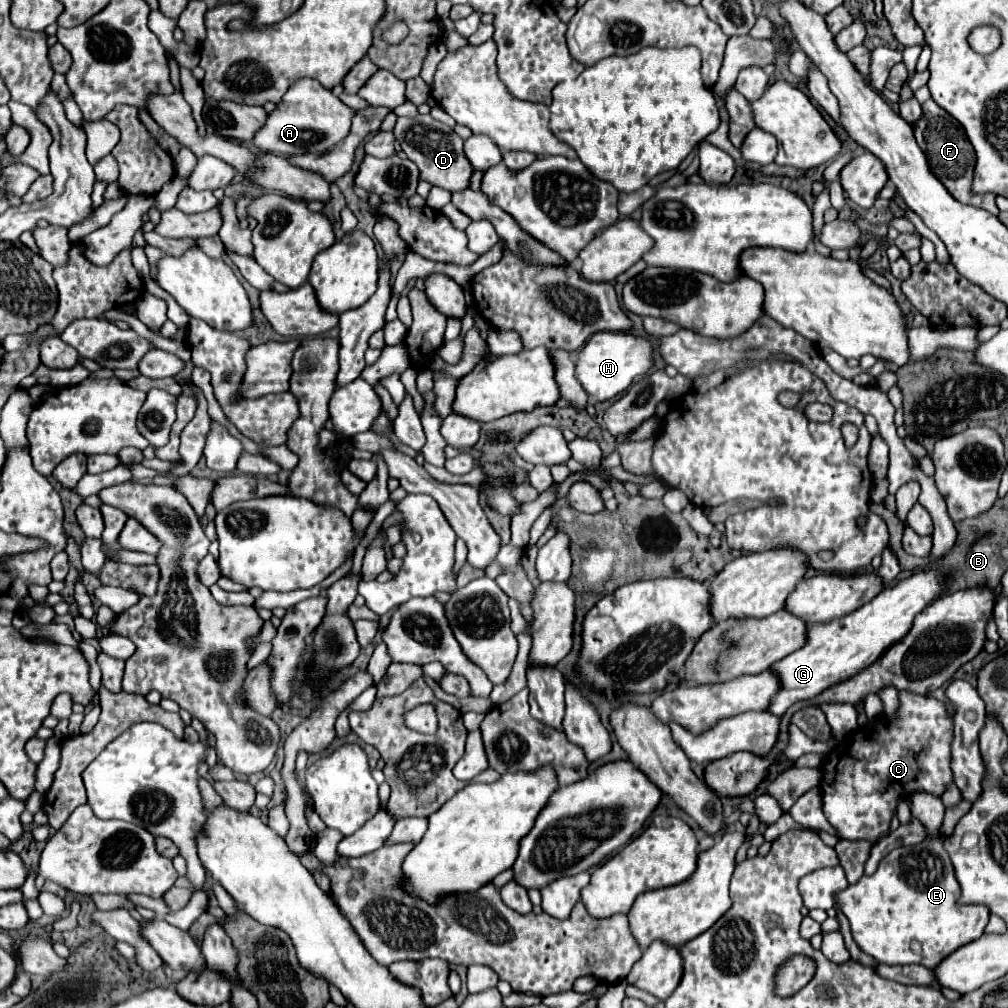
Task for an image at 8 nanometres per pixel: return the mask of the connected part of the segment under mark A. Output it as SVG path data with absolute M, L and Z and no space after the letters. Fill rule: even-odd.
M300 78L290 84L288 92L284 94L282 102L272 110L264 122L264 126L254 134L252 144L268 154L282 154L294 156L304 152L322 154L330 150L338 140L342 140L350 132L350 120L354 110L342 104L330 90L322 88L318 80Z

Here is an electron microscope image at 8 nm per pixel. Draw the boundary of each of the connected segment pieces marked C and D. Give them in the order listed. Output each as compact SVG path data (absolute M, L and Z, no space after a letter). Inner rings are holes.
M906 690L898 692L900 706L892 718L880 716L866 726L846 736L820 766L820 792L822 810L826 820L846 840L870 840L872 844L890 828L890 820L896 814L898 800L916 792L930 792L942 796L948 784L954 782L950 770L950 744L954 738L954 722L946 710L946 704L934 696L920 696Z
M418 114L414 118L398 116L392 132L394 132L394 138L400 142L404 154L418 166L422 180L428 180L432 186L440 186L450 192L470 186L472 168L464 156L464 148L462 148L464 140L450 126L434 120L430 114L426 116Z

